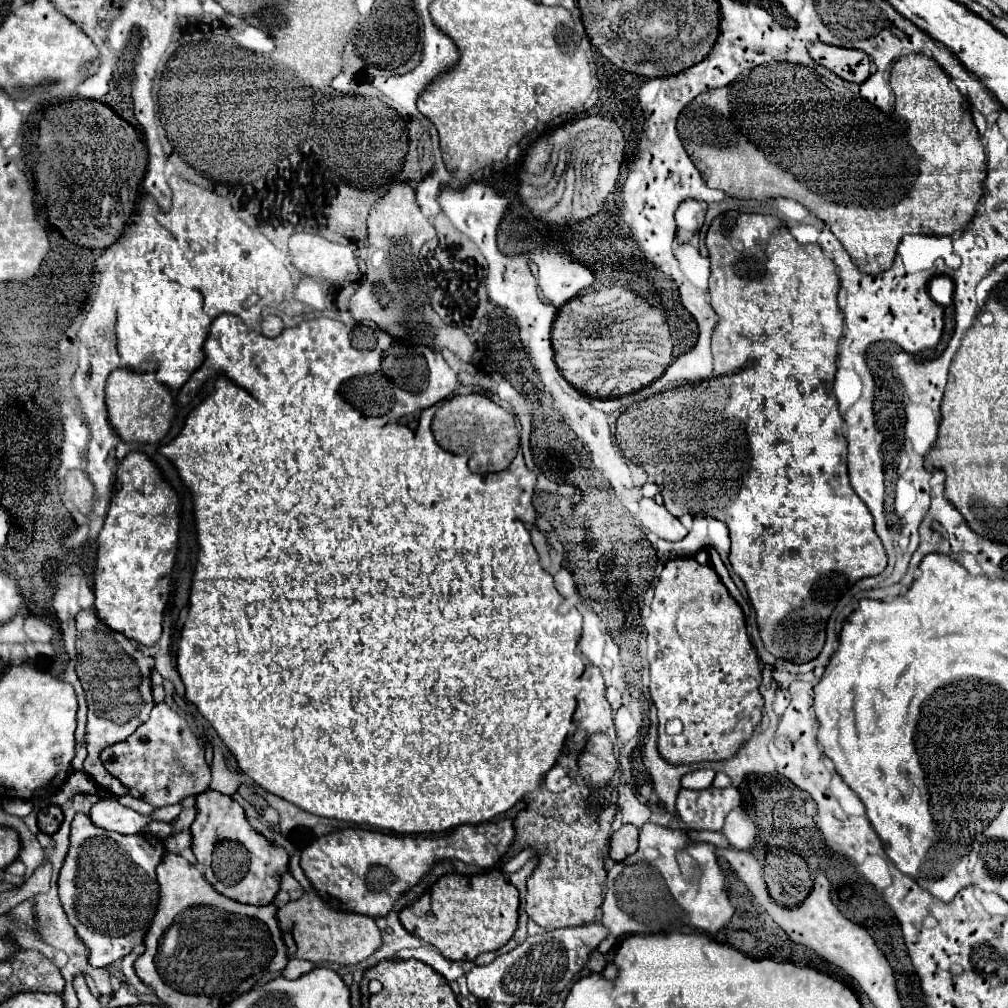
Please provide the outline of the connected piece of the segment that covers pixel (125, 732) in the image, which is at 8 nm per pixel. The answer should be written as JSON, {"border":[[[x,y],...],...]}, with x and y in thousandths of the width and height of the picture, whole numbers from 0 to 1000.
{"border":[[[94,603],[80,605],[76,611],[76,671],[80,675],[80,681],[86,690],[88,708],[86,708],[86,752],[84,752],[84,766],[104,784],[122,790],[128,788],[128,782],[122,780],[114,770],[110,770],[98,748],[126,730],[130,730],[146,712],[150,702],[154,700],[150,690],[150,667],[154,661],[154,655],[150,651],[144,651],[138,645],[138,639],[124,633],[120,627],[110,625],[106,619],[102,619],[96,613]]]}

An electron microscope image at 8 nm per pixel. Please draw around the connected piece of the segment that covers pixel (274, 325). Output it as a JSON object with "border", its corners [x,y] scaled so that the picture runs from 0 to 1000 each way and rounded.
{"border":[[[263,313],[263,317],[259,319],[259,331],[265,333],[265,335],[273,335],[281,329],[281,317],[277,313]]]}

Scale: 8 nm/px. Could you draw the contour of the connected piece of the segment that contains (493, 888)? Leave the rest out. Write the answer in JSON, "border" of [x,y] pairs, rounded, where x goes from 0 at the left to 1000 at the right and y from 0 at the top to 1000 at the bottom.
{"border":[[[495,861],[479,867],[439,871],[428,879],[418,891],[408,895],[396,905],[398,917],[404,925],[436,940],[436,944],[451,954],[471,952],[479,944],[495,942],[501,938],[513,921],[515,885],[499,869]]]}

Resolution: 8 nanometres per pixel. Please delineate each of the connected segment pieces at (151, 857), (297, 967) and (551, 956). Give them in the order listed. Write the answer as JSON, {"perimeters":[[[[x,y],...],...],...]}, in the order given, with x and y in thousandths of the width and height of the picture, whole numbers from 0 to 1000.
{"perimeters":[[[[86,808],[74,810],[70,819],[70,839],[59,865],[59,891],[70,919],[88,940],[90,958],[108,958],[126,948],[136,937],[142,937],[142,931],[156,905],[158,877],[154,871],[154,861],[160,855],[162,847],[164,837],[150,827],[122,829],[94,819]]],[[[287,952],[285,960],[281,962],[281,968],[283,968],[285,972],[295,972],[297,968],[309,964],[311,960],[313,960],[313,956],[305,954],[305,952],[303,952],[303,954],[301,954],[301,952]]],[[[586,915],[570,921],[557,921],[551,925],[539,925],[525,929],[519,937],[503,946],[493,948],[487,956],[469,958],[463,964],[463,980],[469,988],[479,992],[491,992],[505,998],[511,996],[543,996],[545,990],[557,984],[568,968],[580,958],[584,946],[602,931],[602,921],[594,915]]]]}

